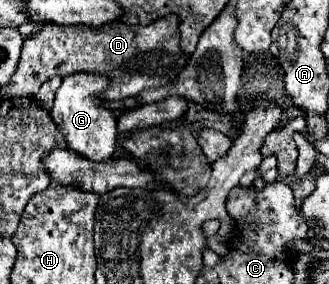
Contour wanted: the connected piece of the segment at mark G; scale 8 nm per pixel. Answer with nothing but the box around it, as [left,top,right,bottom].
[50,73,118,161]

